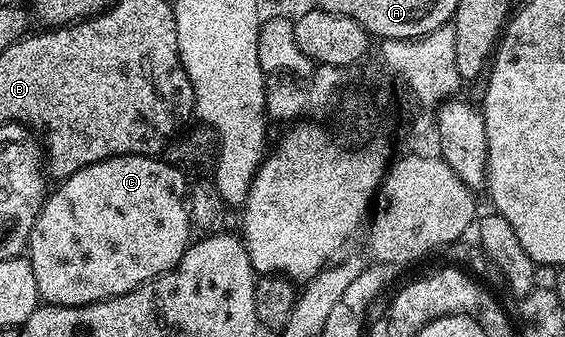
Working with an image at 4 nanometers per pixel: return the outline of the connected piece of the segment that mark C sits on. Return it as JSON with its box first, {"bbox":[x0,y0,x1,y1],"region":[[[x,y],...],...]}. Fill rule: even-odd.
{"bbox":[29,154,193,306],"region":[[[118,154],[73,172],[56,186],[59,187],[56,190],[54,187],[48,193],[41,212],[33,224],[29,243],[29,261],[33,268],[33,276],[37,276],[39,297],[44,303],[53,306],[85,306],[88,302],[102,302],[104,298],[116,298],[122,294],[128,294],[130,290],[136,290],[138,286],[153,280],[157,275],[169,272],[179,263],[181,256],[187,251],[189,239],[193,234],[190,221],[187,218],[187,205],[184,202],[188,183],[180,170],[173,168],[168,162],[162,161],[158,157],[146,154]]]}

